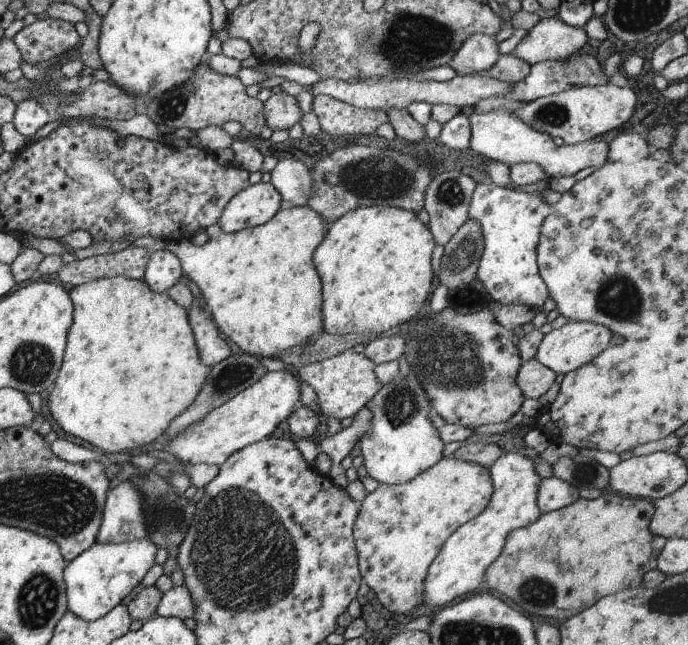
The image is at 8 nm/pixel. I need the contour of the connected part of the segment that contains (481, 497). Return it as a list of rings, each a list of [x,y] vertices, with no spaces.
[[[451,455],[438,460],[405,484],[378,484],[373,492],[364,496],[352,526],[358,568],[363,582],[373,590],[385,610],[393,615],[407,615],[409,610],[423,605],[424,588],[421,586],[432,560],[458,526],[475,518],[487,506],[491,495],[492,482],[488,470],[477,463],[461,461],[457,455]]]

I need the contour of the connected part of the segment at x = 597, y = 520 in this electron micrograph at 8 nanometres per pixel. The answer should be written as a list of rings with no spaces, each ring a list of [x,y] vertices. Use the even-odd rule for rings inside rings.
[[[605,493],[597,500],[577,500],[567,508],[543,514],[527,528],[511,531],[511,536],[506,536],[501,556],[490,564],[491,568],[486,568],[484,580],[489,590],[509,596],[509,600],[523,608],[527,614],[566,621],[603,596],[625,588],[637,588],[643,575],[656,568],[658,554],[666,539],[648,529],[653,513],[652,501],[639,497],[625,498],[625,495],[619,496],[619,493]],[[561,560],[569,572],[559,572]]]

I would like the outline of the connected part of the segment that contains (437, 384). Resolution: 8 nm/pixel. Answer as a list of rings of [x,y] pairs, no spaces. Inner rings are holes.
[[[450,307],[433,313],[432,317],[421,317],[405,339],[401,356],[407,361],[407,372],[411,372],[422,383],[429,408],[450,425],[461,425],[468,429],[505,422],[519,410],[525,399],[516,383],[521,359],[518,348],[513,344],[511,329],[501,326],[487,307],[466,314],[458,314]]]

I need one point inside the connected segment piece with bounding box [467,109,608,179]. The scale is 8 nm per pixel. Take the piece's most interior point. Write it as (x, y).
(498, 134)

